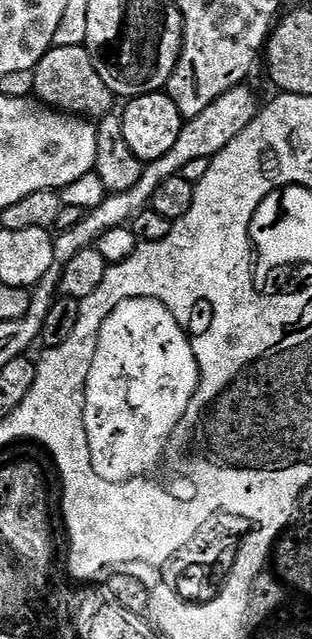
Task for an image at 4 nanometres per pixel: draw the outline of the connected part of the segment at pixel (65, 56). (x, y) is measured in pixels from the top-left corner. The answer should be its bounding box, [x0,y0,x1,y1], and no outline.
[34,46,118,121]

